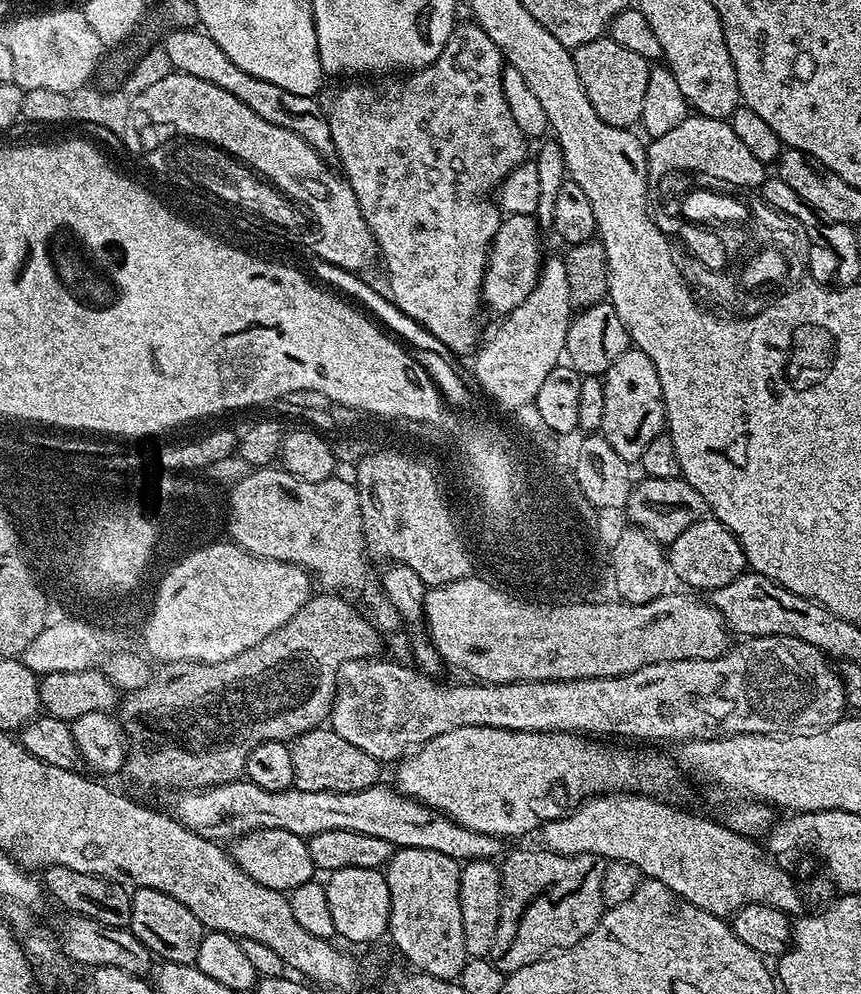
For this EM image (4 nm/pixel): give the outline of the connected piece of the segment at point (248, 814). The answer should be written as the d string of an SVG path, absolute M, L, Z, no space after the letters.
M237 778L227 784L215 784L213 788L177 795L180 797L170 812L194 834L217 842L231 841L256 828L281 828L305 838L322 830L354 830L358 834L386 838L396 848L438 850L438 854L446 854L457 862L491 861L501 855L501 837L470 830L443 812L403 796L395 787L380 787L363 788L360 792L300 792L293 786L286 792L271 792Z

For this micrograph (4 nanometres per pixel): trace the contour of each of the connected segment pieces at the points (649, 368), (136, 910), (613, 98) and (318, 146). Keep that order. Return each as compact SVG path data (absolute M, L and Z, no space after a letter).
M632 346L609 364L602 381L600 434L625 463L637 463L652 439L663 433L666 424L656 367L644 351Z
M132 888L130 895L130 931L148 947L153 957L170 964L195 965L198 946L202 946L206 931L198 918L194 918L194 914L190 914L182 902L170 898L170 894L162 894L162 890Z
M610 38L579 44L572 52L572 61L586 90L586 98L590 98L590 106L594 106L602 122L615 128L629 129L642 120L649 61L634 54L634 50L626 50L626 46L618 46L618 42Z
M172 30L169 36L162 40L163 48L170 56L173 69L185 72L194 78L202 78L202 82L210 82L214 86L222 86L226 94L234 94L258 118L266 118L274 126L282 126L282 130L290 130L302 138L312 149L322 157L336 156L334 138L330 134L328 113L323 103L319 104L316 96L290 94L290 90L282 90L282 86L274 86L274 82L266 82L262 78L254 78L254 74L246 74L226 54L222 54L222 46L218 46L211 38L200 30Z

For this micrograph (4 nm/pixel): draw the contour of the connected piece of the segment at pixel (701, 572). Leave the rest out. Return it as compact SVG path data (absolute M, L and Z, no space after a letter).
M703 518L692 523L672 541L672 553L668 556L669 562L672 563L672 572L682 583L689 584L692 588L721 588L745 571L746 561L739 542L715 518Z

